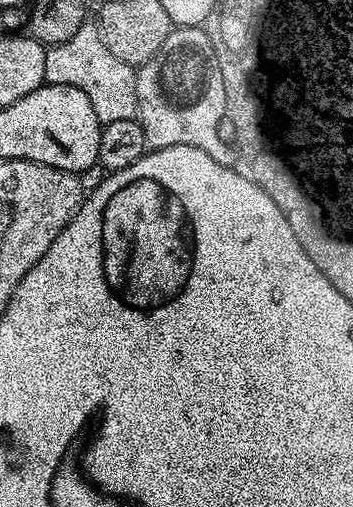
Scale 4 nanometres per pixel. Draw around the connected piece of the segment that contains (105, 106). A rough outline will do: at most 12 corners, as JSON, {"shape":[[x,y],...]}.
{"shape":[[87,20],[49,47],[45,83],[80,88],[98,122],[135,119],[137,71]]}

